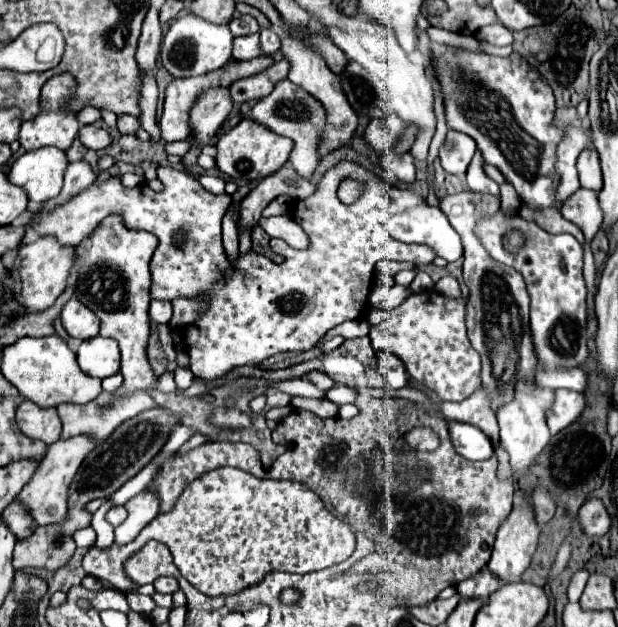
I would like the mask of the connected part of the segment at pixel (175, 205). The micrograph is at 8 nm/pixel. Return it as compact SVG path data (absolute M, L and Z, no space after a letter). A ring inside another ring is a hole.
M340 162L338 166L334 166L324 174L316 192L310 198L296 200L290 204L294 220L300 220L300 226L310 226L312 244L306 250L292 250L290 246L284 246L282 264L274 264L266 256L260 256L254 250L250 250L246 254L238 254L232 266L222 246L222 218L228 206L232 204L232 196L212 194L204 190L194 176L182 170L174 170L170 166L160 166L158 176L160 182L164 184L162 192L154 192L150 186L144 184L134 188L124 188L120 176L114 176L104 180L102 184L88 186L86 190L72 196L68 202L56 206L50 212L32 214L28 218L28 226L32 226L38 236L54 236L62 246L78 246L94 230L94 226L98 226L98 222L104 220L108 214L120 214L128 228L142 228L152 232L160 244L150 262L150 274L152 274L150 296L158 300L174 300L174 298L200 300L202 294L202 310L198 312L198 318L190 326L182 328L184 346L190 356L190 370L194 372L196 378L202 380L222 378L236 366L260 364L262 360L278 352L310 350L334 326L346 320L356 320L368 304L368 292L373 285L376 262L384 258L392 258L392 260L412 260L414 266L422 266L422 264L430 264L436 258L436 254L432 254L428 246L397 242L400 240L395 240L388 232L390 218L404 212L406 208L412 208L416 202L422 202L422 198L410 190L398 190L397 187L386 184L382 178L378 178L376 174L364 170L354 162ZM344 178L352 178L364 184L360 198L354 200L350 206L342 204L336 196L338 184ZM176 232L182 232L184 236L180 244L176 244L174 238Z

